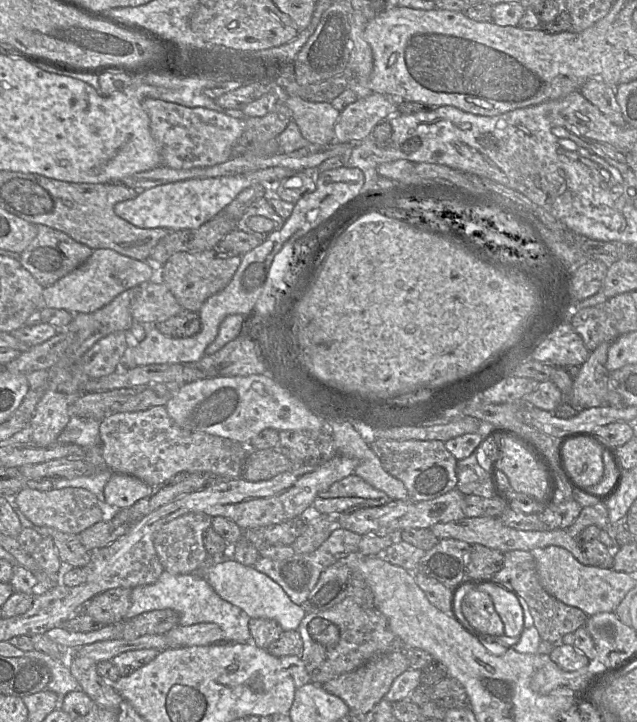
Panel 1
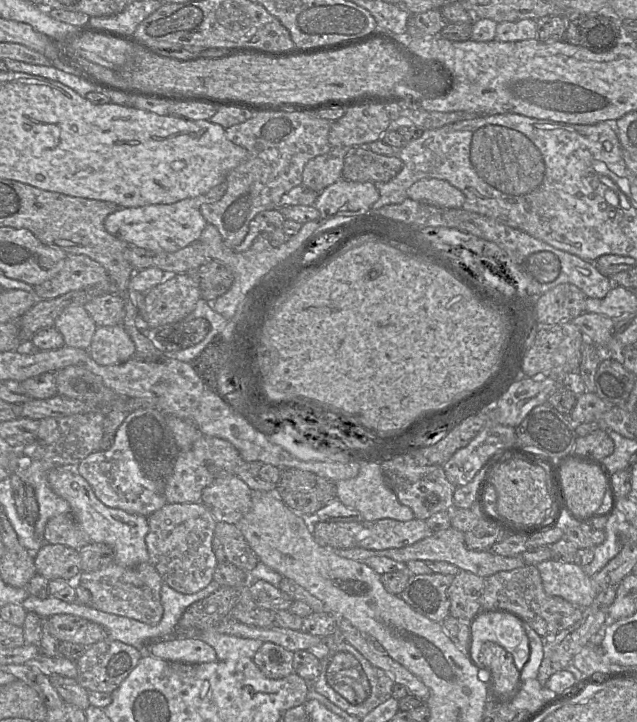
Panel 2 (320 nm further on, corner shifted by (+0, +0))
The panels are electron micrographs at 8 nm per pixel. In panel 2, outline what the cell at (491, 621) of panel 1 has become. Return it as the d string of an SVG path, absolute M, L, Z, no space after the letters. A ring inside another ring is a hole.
M487 641L481 646L480 662L491 678L495 703L507 703L521 689L522 680L513 656L502 646Z

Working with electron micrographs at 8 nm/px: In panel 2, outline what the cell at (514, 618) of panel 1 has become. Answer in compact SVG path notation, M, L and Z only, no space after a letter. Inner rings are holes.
M481 611L470 622L470 647L468 657L483 669L480 662L481 646L491 641L502 646L514 659L519 671L530 657L530 646L522 620L505 611Z

